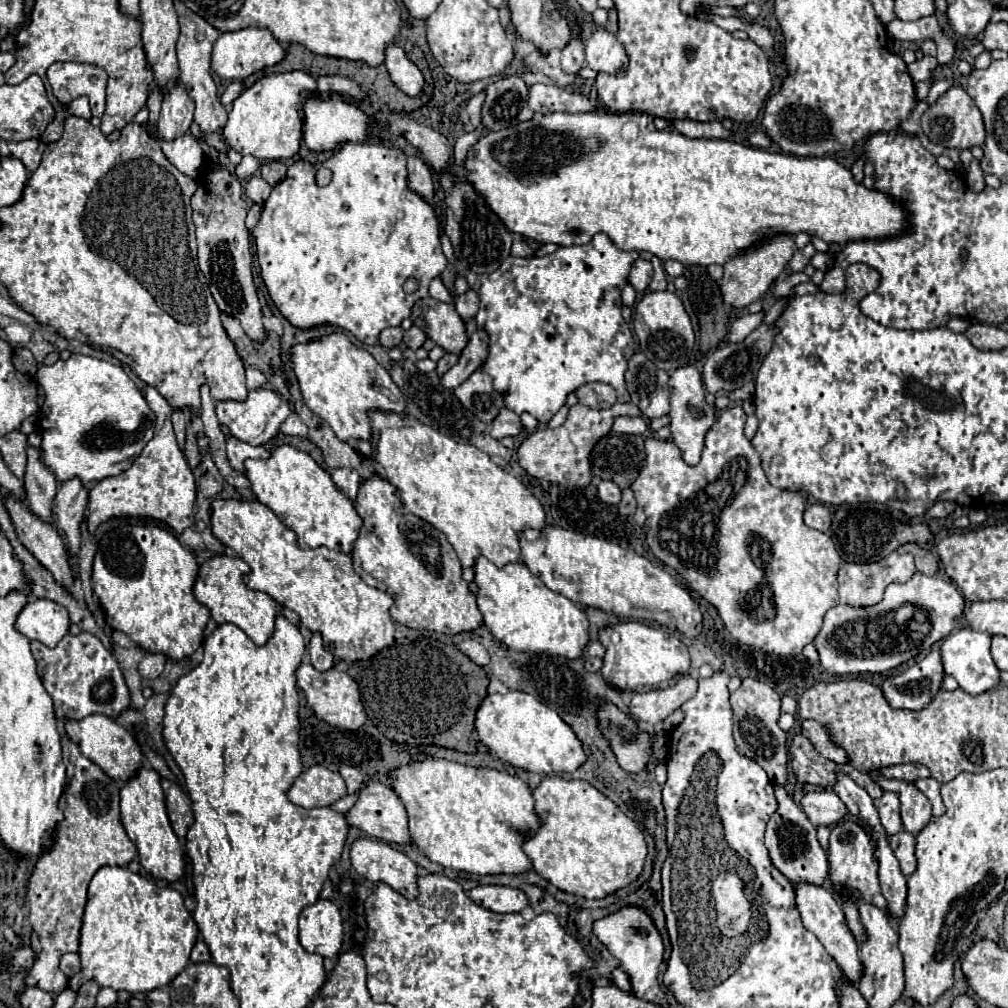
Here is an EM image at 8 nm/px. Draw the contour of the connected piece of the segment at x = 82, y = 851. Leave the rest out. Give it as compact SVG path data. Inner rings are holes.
M63 735L63 761L71 761L71 777L65 793L61 795L61 809L65 821L59 827L57 843L51 853L45 853L35 863L33 875L27 885L29 921L33 933L41 941L41 953L25 983L39 987L51 995L59 995L65 989L65 973L59 971L61 955L77 953L81 939L83 913L87 903L87 887L91 877L105 865L127 867L137 859L137 847L127 837L119 819L119 787L107 777L93 761L79 753L79 747Z

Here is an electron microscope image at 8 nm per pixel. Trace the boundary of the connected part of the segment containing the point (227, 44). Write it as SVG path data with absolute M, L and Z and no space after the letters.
M249 27L233 33L221 33L213 47L213 59L211 59L211 69L221 77L221 79L245 79L253 75L255 71L261 71L263 67L277 65L283 61L287 55L287 49L273 37L269 29L261 27Z

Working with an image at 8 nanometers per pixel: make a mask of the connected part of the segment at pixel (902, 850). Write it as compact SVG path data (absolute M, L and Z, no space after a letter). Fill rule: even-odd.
M899 831L895 835L889 837L889 845L901 865L903 875L911 875L917 869L917 861L915 861L915 837L909 831Z

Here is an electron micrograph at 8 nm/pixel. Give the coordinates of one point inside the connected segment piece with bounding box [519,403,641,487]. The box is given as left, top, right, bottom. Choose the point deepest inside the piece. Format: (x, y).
(561, 455)

